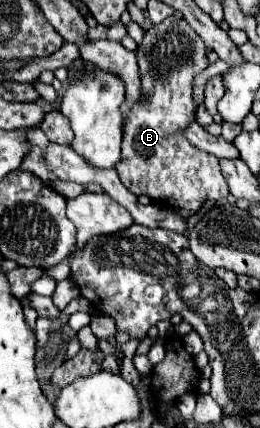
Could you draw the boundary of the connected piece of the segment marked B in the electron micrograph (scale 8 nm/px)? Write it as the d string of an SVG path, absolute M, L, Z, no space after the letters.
M171 16L145 30L135 54L141 74L141 96L145 100L143 104L133 104L125 118L121 160L115 166L119 180L131 194L147 194L155 204L169 208L197 212L209 200L223 202L229 188L219 170L219 158L191 146L183 136L183 130L195 120L193 78L209 66L203 40L183 18Z

